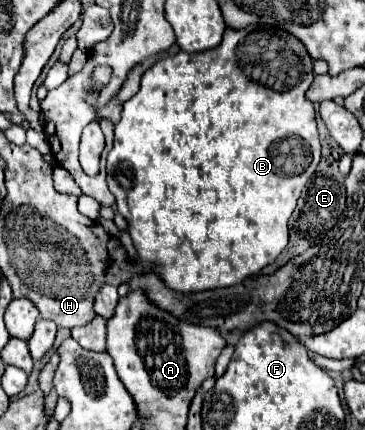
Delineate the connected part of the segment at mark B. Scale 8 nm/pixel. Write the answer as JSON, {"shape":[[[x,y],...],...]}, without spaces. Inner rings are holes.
{"shape":[[[243,28],[243,30],[227,30],[219,48],[187,54],[179,52],[175,56],[163,56],[163,60],[155,62],[141,78],[139,92],[123,104],[121,120],[115,124],[115,146],[107,156],[107,186],[115,196],[117,212],[129,224],[129,236],[137,250],[137,256],[149,264],[153,264],[151,272],[157,274],[169,290],[175,292],[205,292],[217,288],[229,288],[245,278],[257,274],[267,264],[275,262],[277,256],[289,242],[289,226],[287,220],[297,206],[297,198],[313,176],[319,156],[321,144],[317,138],[315,124],[315,108],[305,98],[307,88],[313,82],[313,60],[307,56],[307,50],[299,44],[299,40],[291,38],[291,34],[279,28]]]}

